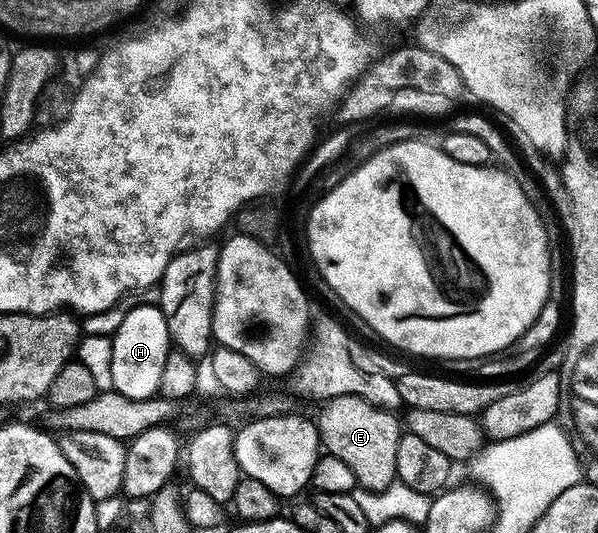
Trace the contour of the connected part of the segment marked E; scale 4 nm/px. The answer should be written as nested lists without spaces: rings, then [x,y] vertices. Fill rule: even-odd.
[[[339,396],[327,401],[321,408],[324,409],[320,412],[318,427],[323,451],[334,458],[342,458],[342,462],[346,462],[346,466],[350,466],[350,470],[354,470],[354,478],[359,487],[368,491],[382,492],[397,481],[398,442],[402,435],[401,421],[400,424],[396,421],[397,413],[382,410],[357,396]]]

